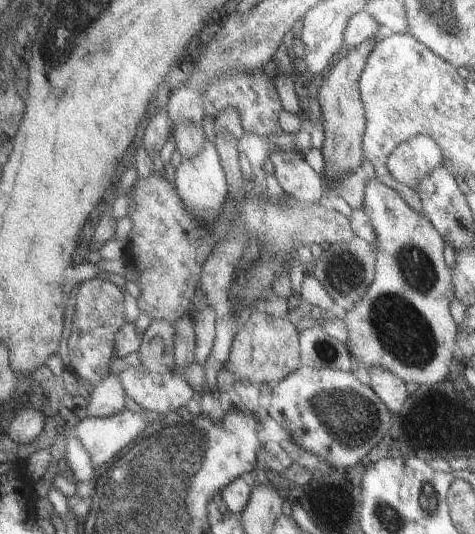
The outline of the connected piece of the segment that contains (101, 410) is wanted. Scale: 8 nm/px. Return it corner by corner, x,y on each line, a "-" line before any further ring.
110,373
104,380
93,386
86,404
88,417
105,417
118,412
123,407
126,393
119,378

